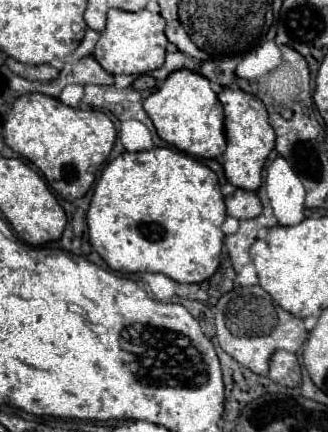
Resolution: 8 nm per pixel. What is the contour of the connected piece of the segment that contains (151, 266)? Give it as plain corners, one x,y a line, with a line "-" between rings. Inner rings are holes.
173,148
123,152
105,166
93,190
93,200
87,212
91,246
115,272
161,272
179,284
203,282
215,274
221,262
221,248
225,238
221,224
227,212
225,198
219,189
213,170

